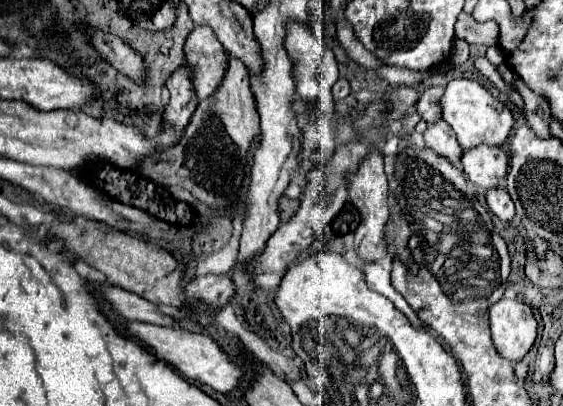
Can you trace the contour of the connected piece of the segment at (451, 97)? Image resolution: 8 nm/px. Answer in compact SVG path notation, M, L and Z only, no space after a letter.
M471 79L449 81L439 105L441 105L443 119L455 131L457 141L463 147L463 151L477 147L477 145L501 145L513 129L511 111L499 99L495 99L483 85Z

